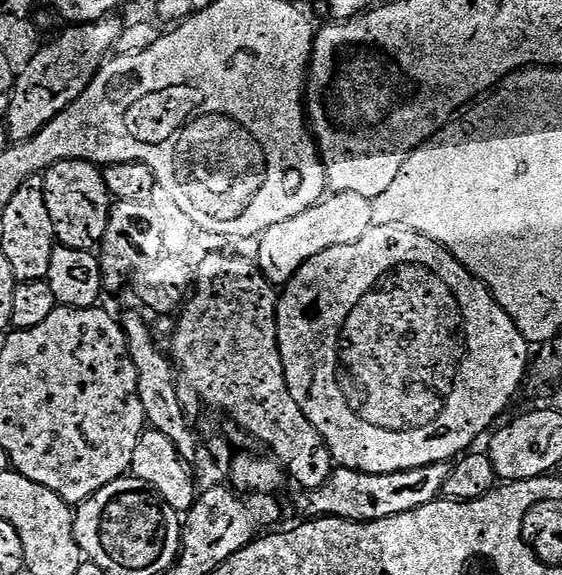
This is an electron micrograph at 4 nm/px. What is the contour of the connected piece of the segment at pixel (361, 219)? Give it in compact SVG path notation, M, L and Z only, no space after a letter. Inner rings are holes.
M334 192L302 210L302 214L294 214L294 218L282 218L282 222L274 222L274 226L266 226L266 230L256 237L254 263L260 276L267 284L283 286L296 272L296 267L314 254L330 246L358 242L358 238L362 238L370 226L371 205L372 201L362 198L362 194Z

